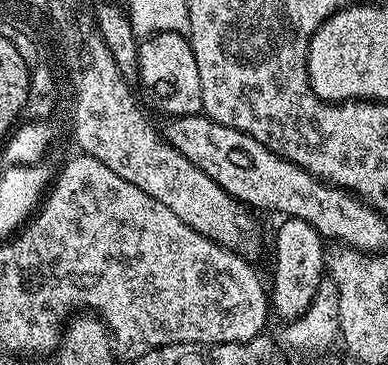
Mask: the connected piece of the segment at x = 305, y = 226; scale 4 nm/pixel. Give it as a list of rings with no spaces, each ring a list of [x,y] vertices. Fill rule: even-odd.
[[[286,217],[279,223],[282,224],[274,235],[274,285],[272,283],[269,288],[268,299],[273,314],[275,311],[280,318],[294,321],[310,308],[324,280],[328,267],[328,247],[321,233],[308,221]]]

